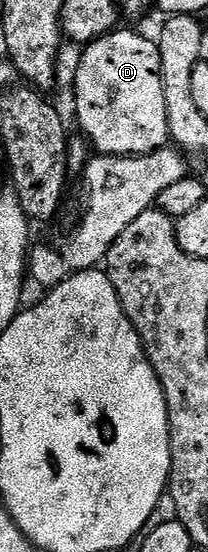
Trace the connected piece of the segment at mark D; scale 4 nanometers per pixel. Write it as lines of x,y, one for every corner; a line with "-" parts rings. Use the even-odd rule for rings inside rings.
116,28
104,38
97,38
82,47
79,67
75,70
75,118
79,121
82,137
100,155
126,158
137,154
152,154
168,145
171,133
167,119
165,84
161,80
161,52
154,37
134,34

